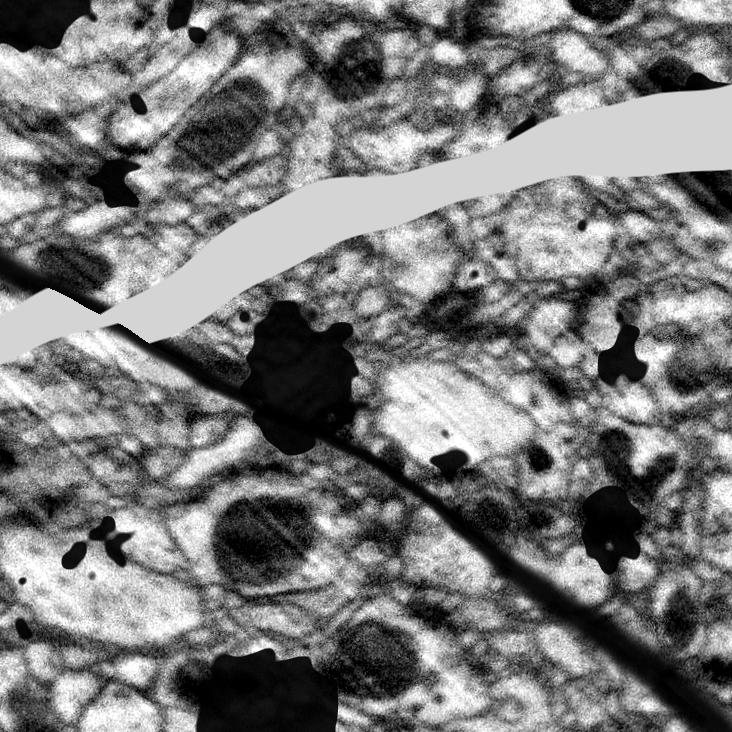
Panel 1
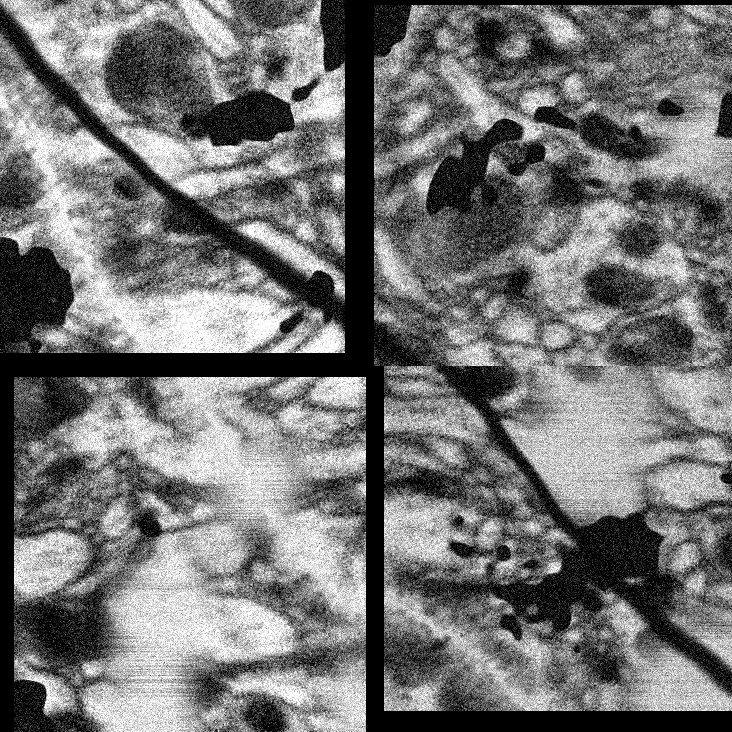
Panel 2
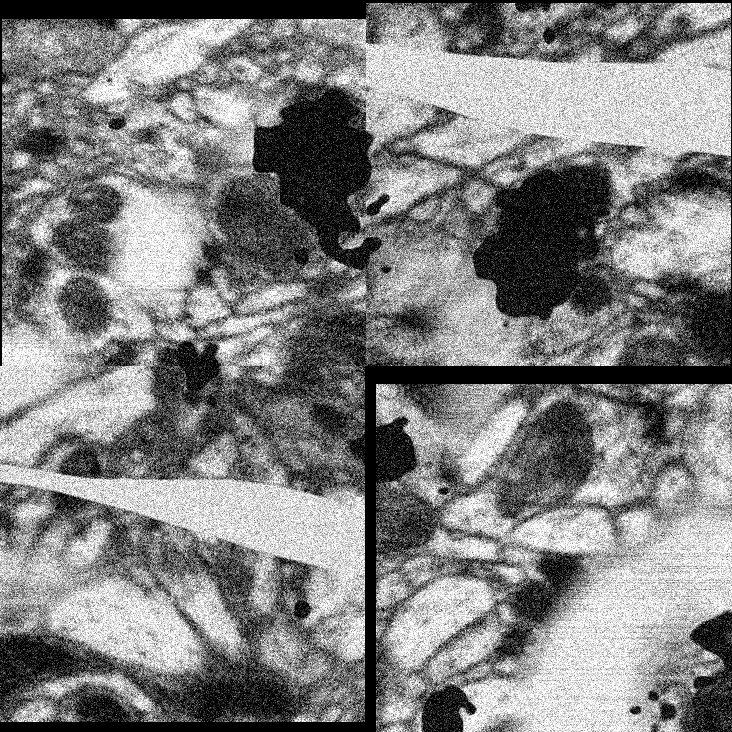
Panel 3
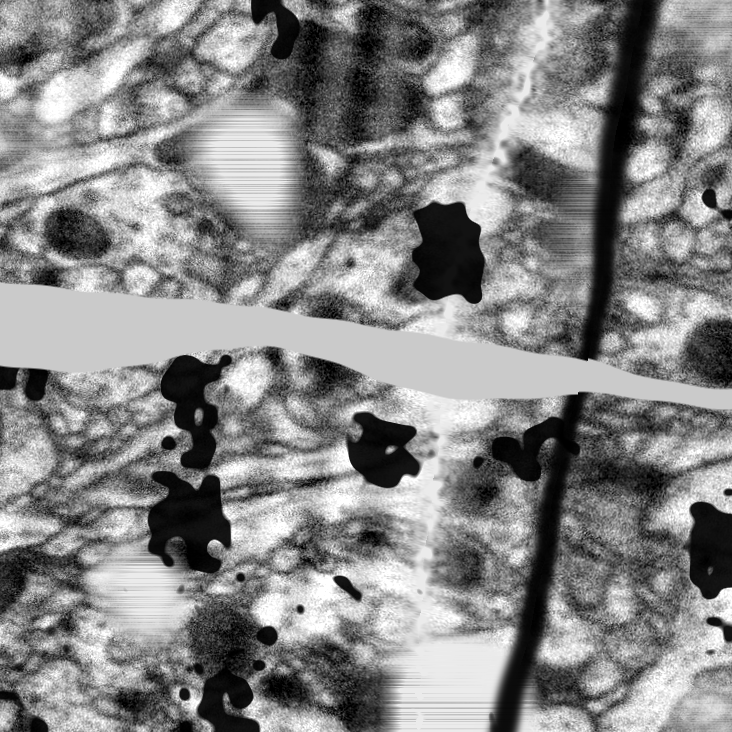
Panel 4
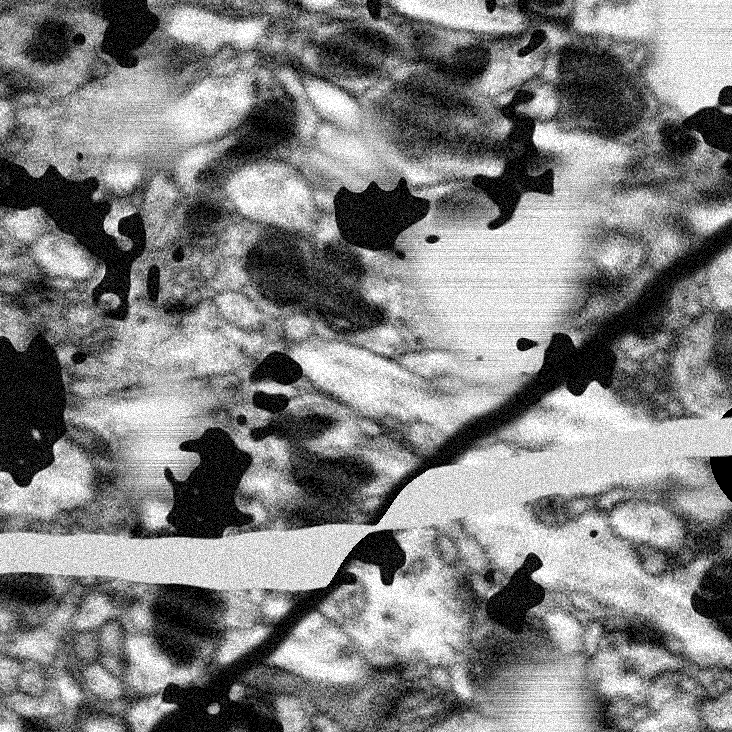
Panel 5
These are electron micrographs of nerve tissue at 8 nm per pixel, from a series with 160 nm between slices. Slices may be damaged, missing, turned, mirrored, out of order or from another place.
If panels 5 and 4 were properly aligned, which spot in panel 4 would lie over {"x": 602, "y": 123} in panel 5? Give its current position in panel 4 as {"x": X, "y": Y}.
{"x": 143, "y": 122}

